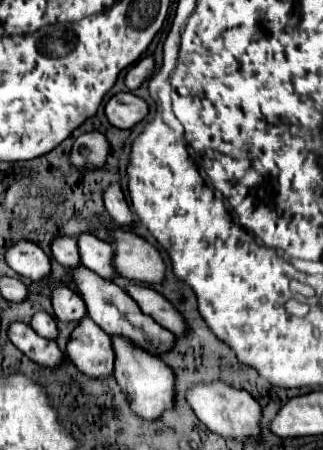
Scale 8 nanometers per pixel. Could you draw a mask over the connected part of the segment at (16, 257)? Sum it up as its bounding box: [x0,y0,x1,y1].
[6,241,52,281]

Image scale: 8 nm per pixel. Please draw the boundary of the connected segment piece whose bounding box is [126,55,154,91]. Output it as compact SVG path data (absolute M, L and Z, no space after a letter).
M152 55L140 59L140 61L126 73L126 87L128 87L130 91L138 89L138 87L142 85L142 81L152 73L152 69L154 69L154 57L152 57Z

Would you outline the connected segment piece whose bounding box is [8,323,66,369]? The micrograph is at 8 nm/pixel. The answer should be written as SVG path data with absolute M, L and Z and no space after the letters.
M12 323L8 329L8 337L26 357L30 357L38 365L58 369L66 359L64 353L58 349L56 341L40 337L30 325Z

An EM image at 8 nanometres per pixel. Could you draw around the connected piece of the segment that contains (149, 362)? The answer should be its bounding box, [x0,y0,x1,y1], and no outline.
[112,337,176,421]

